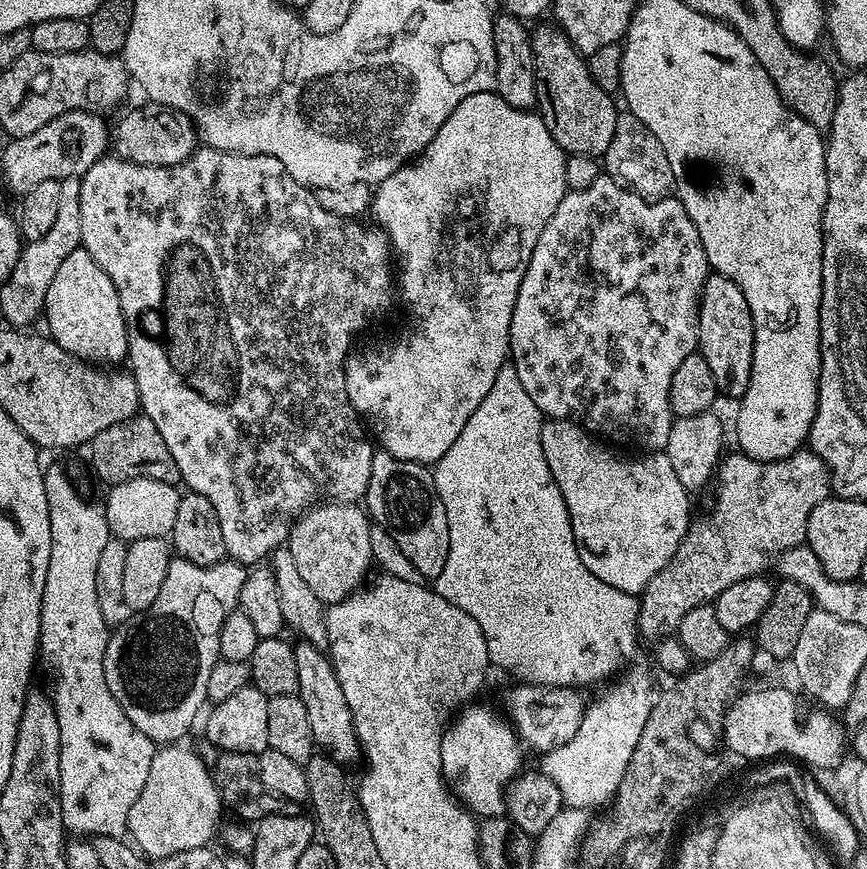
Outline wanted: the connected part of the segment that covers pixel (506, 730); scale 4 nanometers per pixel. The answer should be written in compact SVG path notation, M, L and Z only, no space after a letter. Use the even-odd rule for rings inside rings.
M465 707L444 729L440 769L453 797L473 817L503 817L506 812L506 787L522 771L522 745L512 725L499 711L472 707Z

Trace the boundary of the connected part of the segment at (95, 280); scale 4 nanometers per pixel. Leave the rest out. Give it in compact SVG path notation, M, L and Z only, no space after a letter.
M82 246L75 248L54 273L54 282L50 282L50 290L46 290L42 320L43 323L48 323L46 332L50 339L71 356L77 356L93 366L123 365L127 361L128 331L122 306L118 302L118 290L114 290L114 282L110 282L106 270L102 270L102 266L98 266L98 262L94 262L94 258L90 258L90 254Z

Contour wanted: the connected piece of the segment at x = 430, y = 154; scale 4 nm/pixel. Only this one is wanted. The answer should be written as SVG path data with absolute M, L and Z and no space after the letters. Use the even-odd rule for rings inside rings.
M495 91L470 94L470 98L462 98L462 102L458 102L458 106L454 106L450 118L446 118L446 122L442 122L438 134L424 147L423 152L421 152L419 156L407 161L394 174L390 174L390 178L386 178L382 183L375 185L370 212L371 215L376 215L377 221L375 220L375 223L378 225L380 231L387 234L388 242L395 259L396 256L400 259L400 268L398 264L398 300L399 303L400 300L404 303L404 312L408 315L408 325L406 325L393 340L388 340L385 344L378 345L377 348L368 348L365 352L359 352L359 350L353 351L348 357L348 363L344 366L344 381L346 382L348 397L354 406L357 416L366 421L375 443L379 445L383 451L389 452L390 455L399 460L409 460L415 464L432 466L435 465L437 460L442 458L442 454L446 454L446 450L450 450L450 446L454 446L454 442L458 439L458 434L462 434L462 426L466 426L466 422L470 422L470 414L474 414L474 410L478 410L478 405L481 404L482 398L486 398L486 394L490 394L490 386L494 386L494 378L498 378L498 370L502 370L502 366L509 359L508 339L510 338L510 318L516 305L518 290L522 286L522 278L526 274L526 266L530 262L530 254L534 254L534 246L538 246L538 234L542 234L546 222L550 222L554 210L558 210L558 202L562 202L562 198L567 191L566 153L558 146L558 142L554 142L550 130L546 130L546 122L544 119L535 111L510 106L510 102L506 102L501 96L496 95Z

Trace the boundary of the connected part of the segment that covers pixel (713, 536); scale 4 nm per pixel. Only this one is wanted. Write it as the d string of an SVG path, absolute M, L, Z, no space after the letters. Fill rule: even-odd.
M801 450L786 457L785 460L752 460L745 456L743 452L733 451L733 456L725 455L718 465L718 471L714 477L715 483L720 483L716 488L716 501L712 504L712 513L704 516L701 520L693 519L688 525L688 533L682 538L682 542L678 546L678 550L674 550L674 558L670 558L670 562L666 562L666 566L662 566L662 570L658 570L658 574L654 574L654 578L650 578L648 587L644 589L639 597L640 602L640 623L638 632L641 637L644 636L651 642L659 641L661 638L667 637L669 634L675 633L679 629L682 618L686 618L686 614L690 610L694 610L694 606L702 606L703 604L712 604L718 594L722 594L722 590L726 590L726 586L734 586L734 582L742 582L742 578L750 578L751 576L759 576L767 573L767 568L771 569L774 564L773 558L779 557L780 553L797 548L798 545L806 541L806 522L810 522L810 514L814 510L814 506L818 506L818 502L822 502L830 494L830 477L828 468L822 462L820 456L815 456L810 450Z

